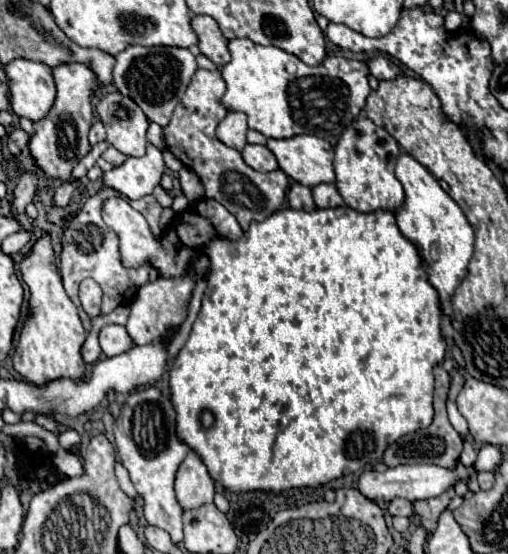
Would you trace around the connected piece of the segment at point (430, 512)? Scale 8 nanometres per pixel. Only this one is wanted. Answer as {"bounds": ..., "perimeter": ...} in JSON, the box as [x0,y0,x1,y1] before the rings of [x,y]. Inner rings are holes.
{"bounds":[414,489,454,531],"perimeter":[[[450,489],[450,493],[442,493],[438,497],[432,497],[432,499],[426,499],[426,501],[416,501],[414,503],[414,511],[420,515],[422,519],[422,525],[426,527],[426,531],[434,531],[436,529],[436,523],[438,523],[438,517],[440,513],[448,507],[450,499],[454,497],[454,489]]]}

